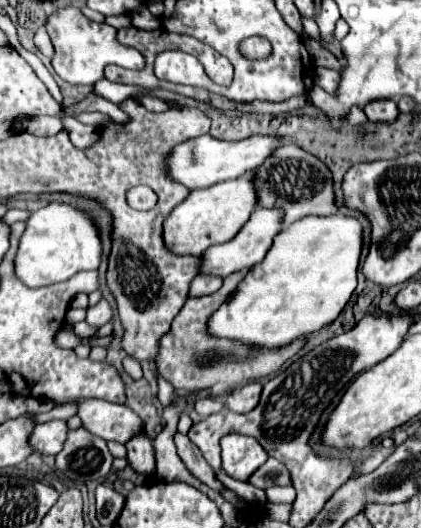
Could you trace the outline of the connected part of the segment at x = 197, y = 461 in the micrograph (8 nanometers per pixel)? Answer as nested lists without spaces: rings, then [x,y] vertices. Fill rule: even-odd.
[[[177,433],[175,435],[175,445],[177,445],[177,455],[179,459],[185,463],[185,467],[197,477],[201,479],[205,485],[209,485],[213,491],[227,491],[225,485],[219,485],[219,479],[215,477],[215,471],[211,469],[211,465],[207,465],[207,461],[203,459],[201,451],[189,441],[187,435]]]

